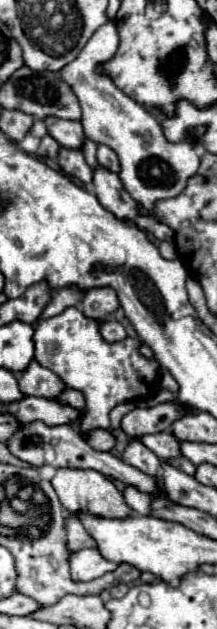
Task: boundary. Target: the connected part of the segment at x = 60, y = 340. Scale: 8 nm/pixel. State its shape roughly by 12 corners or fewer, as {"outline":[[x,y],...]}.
{"outline":[[80,308],[34,326],[34,358],[86,398],[80,434],[158,392],[140,340],[106,344]]}

